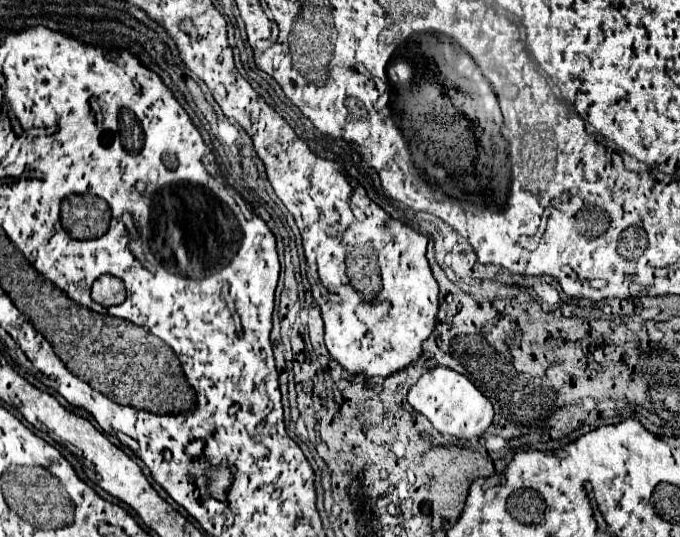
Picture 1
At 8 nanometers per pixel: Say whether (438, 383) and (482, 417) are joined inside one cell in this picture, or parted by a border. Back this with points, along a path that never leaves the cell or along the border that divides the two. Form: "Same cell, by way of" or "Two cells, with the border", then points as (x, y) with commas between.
Same cell, by way of (458, 404)

